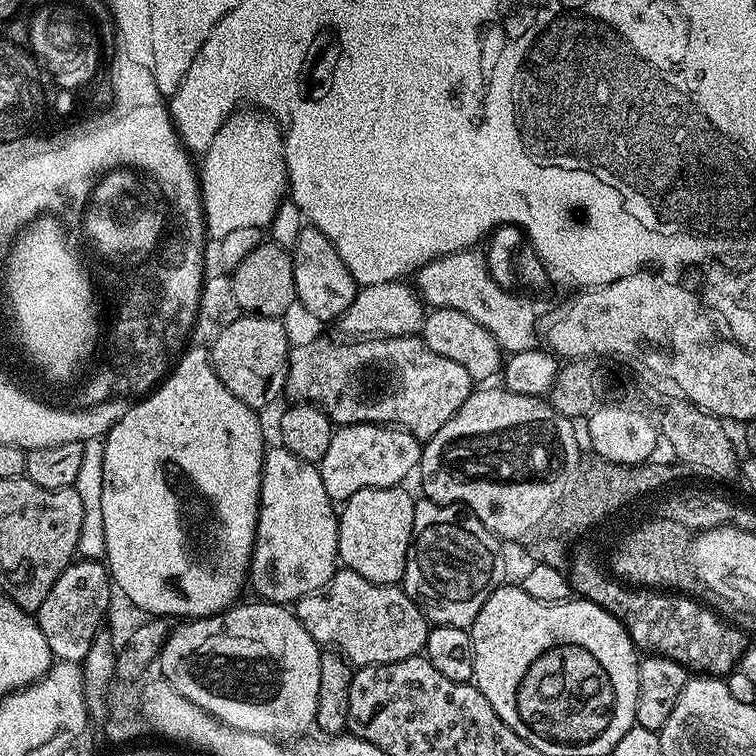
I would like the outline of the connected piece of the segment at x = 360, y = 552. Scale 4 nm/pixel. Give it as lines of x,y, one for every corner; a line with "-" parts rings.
404,486
394,488
367,488
358,490
349,500
343,501
338,512
338,538
340,539
339,563
345,568
362,574
375,584
399,585
404,578
404,567
408,557
408,548
412,544
412,527
414,526
414,496

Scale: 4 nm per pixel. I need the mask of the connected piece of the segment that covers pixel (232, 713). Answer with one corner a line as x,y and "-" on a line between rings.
256,602
260,604
244,603
237,603
235,606
214,616
188,618
183,622
177,623
180,625
173,632
171,629
167,633
160,650
158,664
161,664
168,671
165,672
166,679
174,686
174,690
178,690
178,694
182,694
187,700
194,702
202,710
209,712
215,720
220,720
223,724
231,726
231,728
246,730
247,732
273,738
281,738
280,736
303,737
309,731
307,728
311,729
316,723
316,711
318,710
318,666
320,665
321,645
316,643
316,639
309,634
306,626
302,626
302,622
297,618
295,611
291,607
271,602

